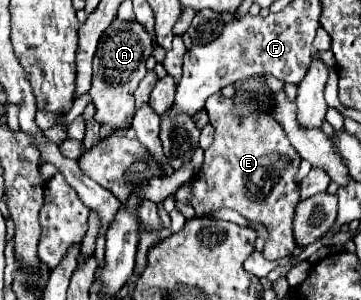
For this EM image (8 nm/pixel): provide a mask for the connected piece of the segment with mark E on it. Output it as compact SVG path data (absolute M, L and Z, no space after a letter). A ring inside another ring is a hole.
M221 93L211 95L205 101L205 111L209 115L209 123L215 127L215 139L209 145L209 149L205 151L205 161L203 161L201 169L191 179L193 193L189 197L189 205L195 209L195 217L207 217L221 207L229 207L229 209L235 209L237 213L241 213L245 219L265 225L265 229L269 231L269 239L265 241L263 257L269 261L277 261L281 257L287 257L295 249L291 223L293 223L295 205L299 203L299 185L295 183L295 173L299 169L301 157L297 155L297 151L293 149L289 139L285 139L283 127L271 115L265 115L265 113L255 115L253 113L253 115L247 115L241 119L241 117L235 117L231 113L231 109L233 109L233 101L223 97Z

